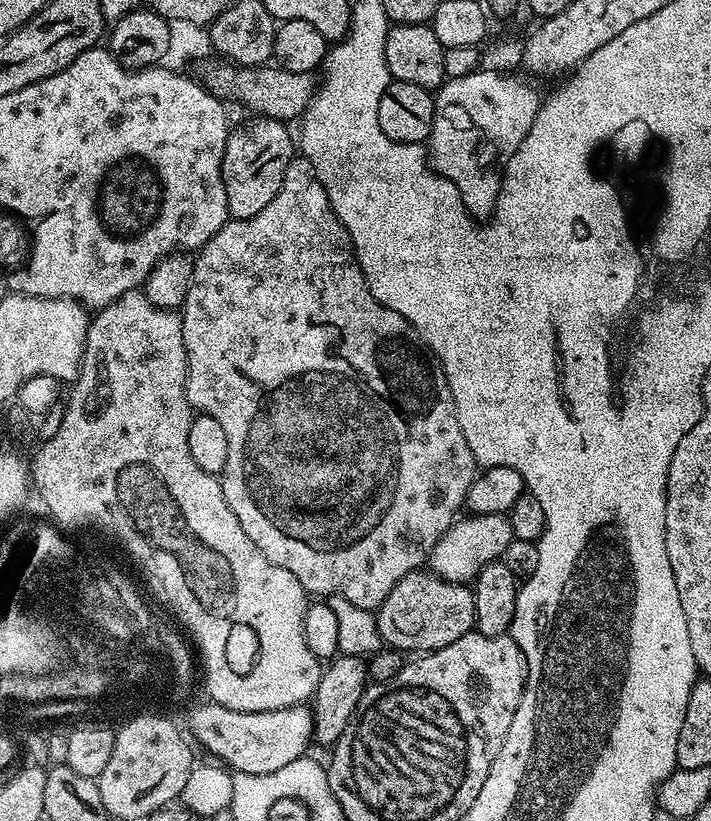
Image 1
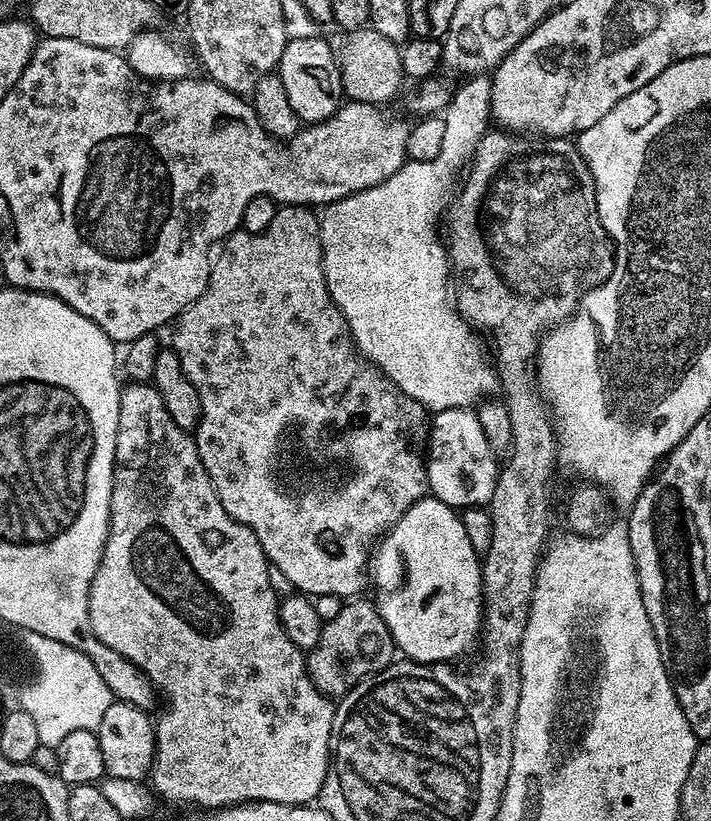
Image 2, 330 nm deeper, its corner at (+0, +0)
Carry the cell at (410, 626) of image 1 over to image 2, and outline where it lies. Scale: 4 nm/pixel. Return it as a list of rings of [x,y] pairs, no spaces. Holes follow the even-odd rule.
[[[364,598],[345,603],[342,614],[324,624],[318,646],[311,648],[306,656],[308,675],[312,677],[314,686],[329,698],[345,696],[359,681],[371,678],[383,668],[387,668],[393,663],[395,656],[392,655],[397,655],[398,652],[375,603],[368,601],[367,604],[360,599]]]

